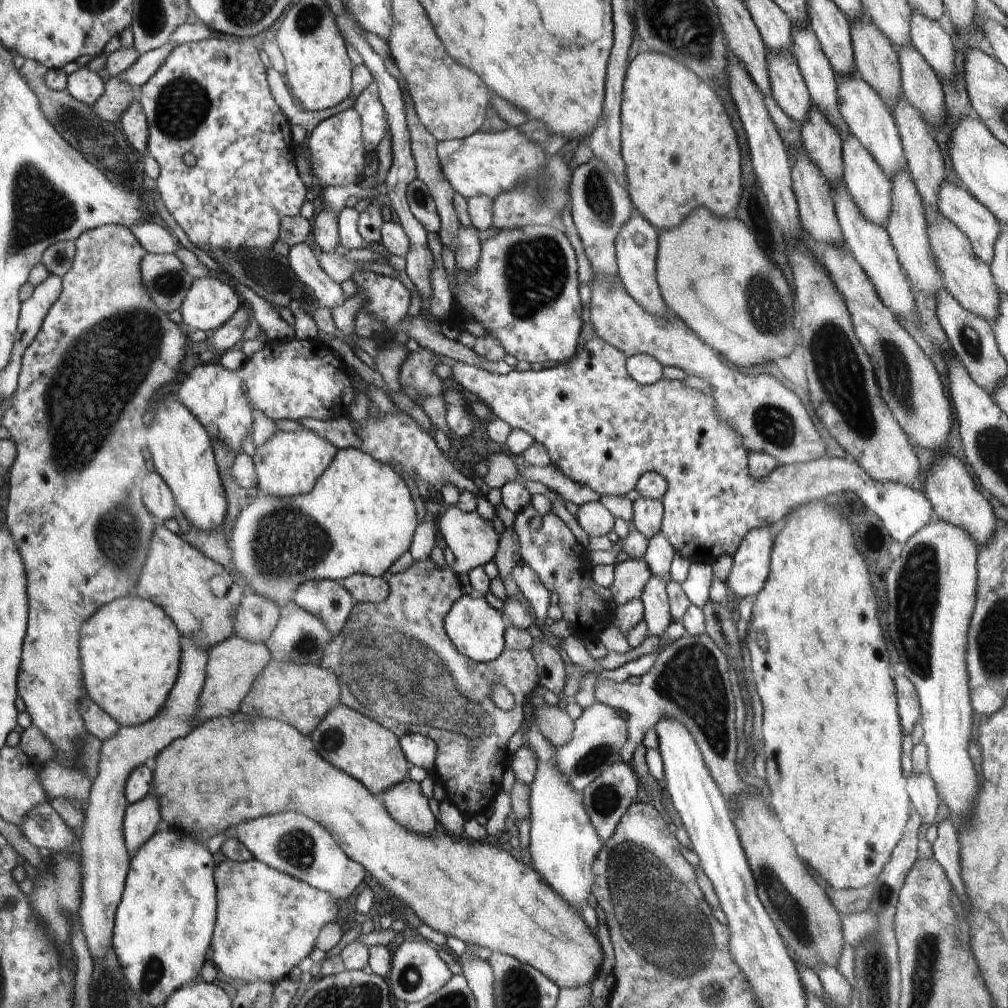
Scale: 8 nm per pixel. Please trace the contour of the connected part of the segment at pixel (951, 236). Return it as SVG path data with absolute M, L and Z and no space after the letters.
M940 215L928 224L928 234L933 256L941 270L944 290L951 292L965 309L994 322L999 313L999 290L994 284L991 266L973 251L972 241L966 233L944 216Z

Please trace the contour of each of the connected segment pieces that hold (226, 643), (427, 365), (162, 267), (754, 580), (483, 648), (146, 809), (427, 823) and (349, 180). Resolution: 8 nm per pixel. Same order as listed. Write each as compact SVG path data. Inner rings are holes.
M236 634L224 639L221 643L208 648L208 666L205 688L201 692L201 711L198 722L216 717L229 717L239 711L244 697L251 691L257 678L273 658L264 642L252 642Z
M426 347L412 351L401 364L399 384L416 404L419 400L443 393L442 380L436 375L436 366L447 358Z
M149 253L141 263L141 275L154 304L165 313L181 307L195 281L175 253Z
M778 527L754 529L732 556L733 566L725 583L738 599L755 596L770 574L770 554Z
M472 595L461 596L453 604L452 610L445 616L445 631L456 648L470 660L487 663L496 660L505 650L504 620L502 614L496 612L484 597L474 598Z
M152 790L142 800L129 803L125 812L124 839L131 859L161 825L160 802Z
M406 778L401 783L395 784L392 788L386 789L380 797L390 812L390 816L398 824L404 824L406 829L413 830L414 833L426 834L428 837L436 832L436 818L434 818L434 814L428 808L428 800L420 792L419 782Z
M354 107L320 121L312 130L308 138L308 159L312 162L311 172L316 180L315 194L327 186L350 186L363 180L362 168L367 152L362 139L361 115Z

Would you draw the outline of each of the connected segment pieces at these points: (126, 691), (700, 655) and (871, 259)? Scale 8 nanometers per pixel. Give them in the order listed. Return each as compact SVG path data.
M134 593L105 604L81 626L81 668L84 670L86 696L105 709L120 726L138 726L158 715L164 708L181 668L181 631L174 621L151 600Z
M684 634L672 644L666 645L655 656L652 668L639 684L632 684L625 679L616 682L596 677L594 696L595 702L627 712L627 741L620 751L622 761L629 763L635 748L643 744L643 738L655 728L658 719L670 715L680 719L692 733L713 779L721 785L726 800L734 801L739 797L755 797L759 794L754 785L745 783L738 775L735 704L728 679L727 656L708 635Z
M845 182L832 188L832 193L837 219L841 226L841 232L844 234L844 244L848 246L849 251L856 257L861 267L865 269L866 276L869 276L869 279L873 281L874 288L877 289L878 296L881 297L884 303L894 312L904 314L914 322L916 320L914 298L912 298L912 292L906 284L904 274L900 272L900 264L896 260L896 250L890 244L887 230L868 220L861 213L861 209L858 208L849 189L846 188Z

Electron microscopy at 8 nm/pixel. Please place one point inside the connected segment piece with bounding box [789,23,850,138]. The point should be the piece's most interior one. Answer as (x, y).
(820, 77)

